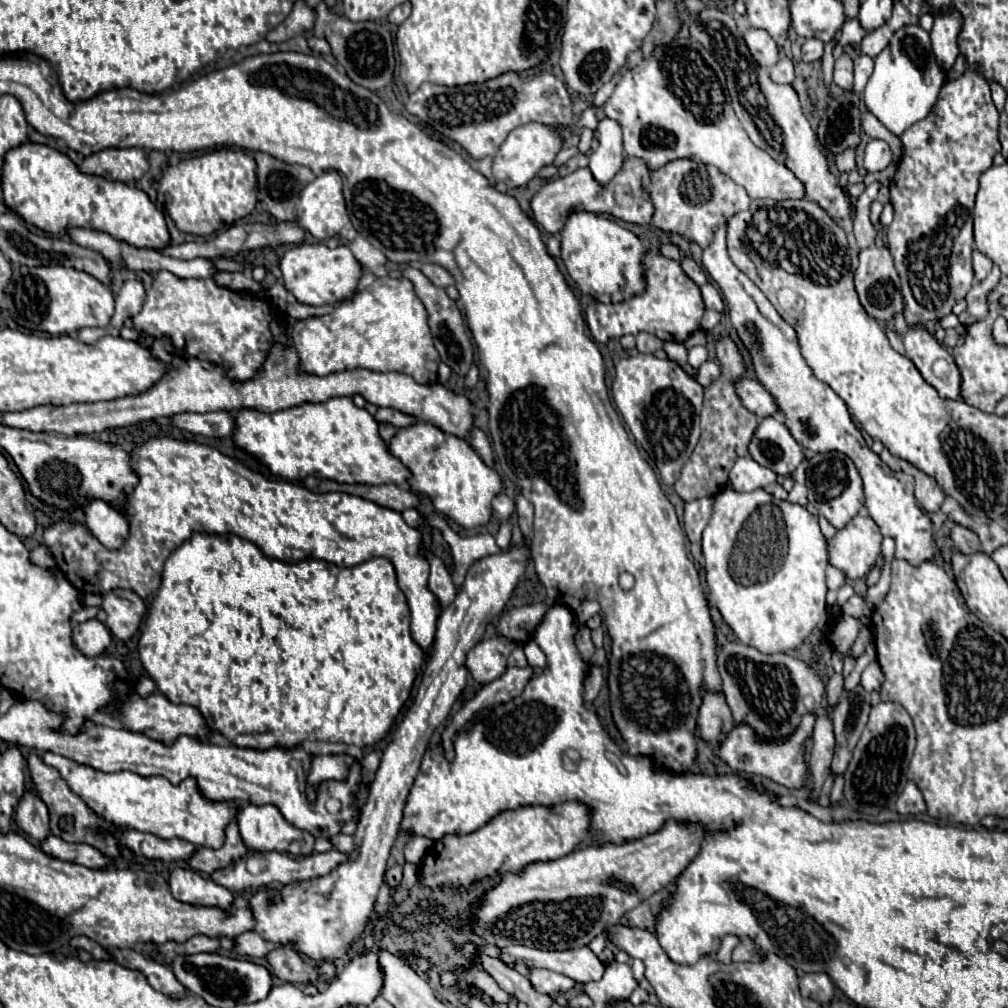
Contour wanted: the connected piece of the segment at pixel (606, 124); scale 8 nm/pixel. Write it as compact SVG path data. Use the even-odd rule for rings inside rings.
M613 119L599 121L597 127L597 143L589 155L589 169L597 183L605 187L617 171L621 171L623 163L623 141L621 127Z

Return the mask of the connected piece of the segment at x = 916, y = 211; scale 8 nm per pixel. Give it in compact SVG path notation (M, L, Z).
M973 69L953 81L947 81L941 89L931 115L921 123L915 123L901 135L903 157L897 173L891 181L891 205L895 211L893 223L887 227L887 241L901 277L905 319L909 325L923 325L927 321L939 321L949 315L953 305L967 295L973 285L973 205L979 189L979 177L993 165L993 155L1001 151L997 139L999 111L993 105L989 83Z

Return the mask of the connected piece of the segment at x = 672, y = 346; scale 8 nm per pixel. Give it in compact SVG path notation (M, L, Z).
M669 341L669 343L665 343L665 351L667 351L667 355L669 355L671 361L677 361L681 367L687 365L687 349L685 349L683 343Z

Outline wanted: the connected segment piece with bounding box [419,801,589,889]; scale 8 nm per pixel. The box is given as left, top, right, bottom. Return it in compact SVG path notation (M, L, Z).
M569 801L553 809L547 807L519 807L503 811L485 827L463 835L447 835L439 839L423 857L419 881L429 889L459 889L469 887L477 879L521 873L529 863L553 861L571 853L579 841L589 833L589 809L581 803Z

